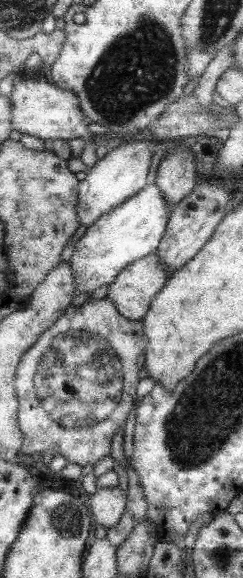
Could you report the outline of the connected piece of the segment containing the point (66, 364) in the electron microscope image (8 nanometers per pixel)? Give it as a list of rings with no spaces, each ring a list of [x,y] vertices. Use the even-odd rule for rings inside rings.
[[[108,297],[100,300],[89,299],[82,305],[71,305],[70,309],[66,311],[60,318],[57,319],[57,324],[53,328],[49,328],[42,333],[38,339],[37,344],[29,349],[29,352],[21,358],[21,365],[18,367],[16,376],[16,391],[17,398],[20,403],[18,412],[18,425],[24,434],[24,447],[21,449],[21,454],[43,454],[50,449],[56,449],[57,455],[64,455],[68,464],[76,464],[79,466],[96,464],[111,453],[111,441],[118,433],[120,427],[126,425],[128,413],[134,408],[134,399],[136,399],[136,385],[140,381],[140,371],[145,368],[145,349],[148,347],[148,339],[145,333],[144,322],[141,320],[132,321],[126,318],[114,301],[110,301]]]

